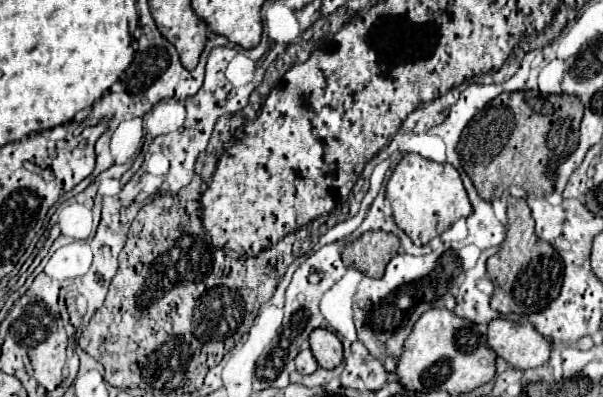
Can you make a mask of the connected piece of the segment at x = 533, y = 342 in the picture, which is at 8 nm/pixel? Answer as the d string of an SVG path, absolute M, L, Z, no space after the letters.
M502 317L488 323L486 343L498 357L518 369L534 369L548 363L552 351L550 343L532 325Z

